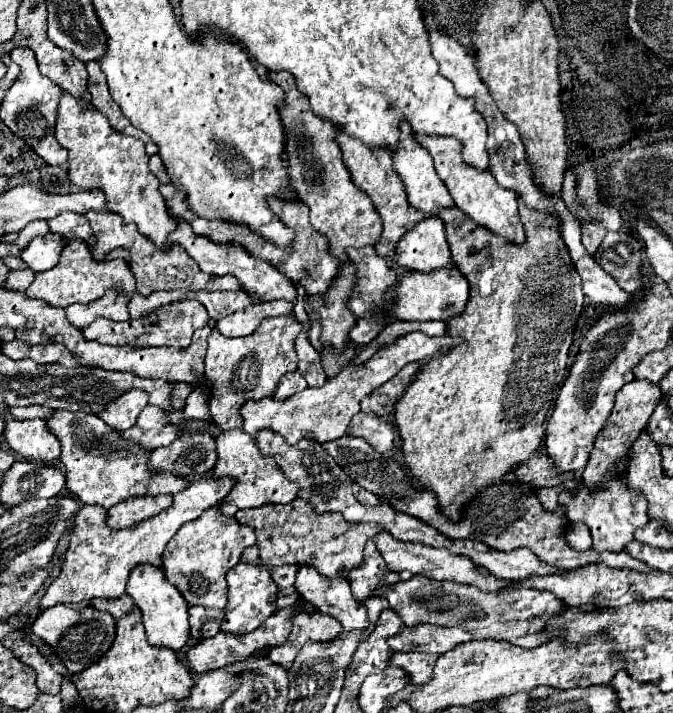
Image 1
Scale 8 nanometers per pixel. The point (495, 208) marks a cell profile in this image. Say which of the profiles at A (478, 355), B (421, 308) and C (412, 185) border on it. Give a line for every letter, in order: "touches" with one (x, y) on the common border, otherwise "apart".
A: touches (500, 236)
B: apart
C: touches (435, 169)

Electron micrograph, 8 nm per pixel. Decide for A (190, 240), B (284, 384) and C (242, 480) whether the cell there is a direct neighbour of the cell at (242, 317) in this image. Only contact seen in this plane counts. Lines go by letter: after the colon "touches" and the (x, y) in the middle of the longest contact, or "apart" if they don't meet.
A: touches (278, 299)
B: apart
C: apart

